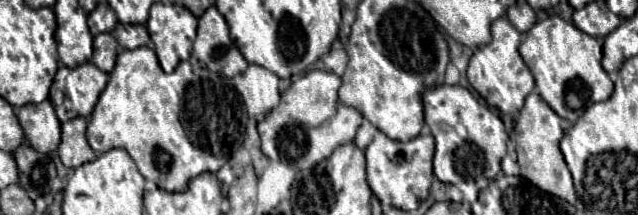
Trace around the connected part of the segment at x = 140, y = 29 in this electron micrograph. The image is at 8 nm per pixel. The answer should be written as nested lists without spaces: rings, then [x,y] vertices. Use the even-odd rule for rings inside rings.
[[[117,25],[113,31],[113,37],[117,37],[117,43],[123,49],[137,49],[149,43],[149,31],[145,25]]]

